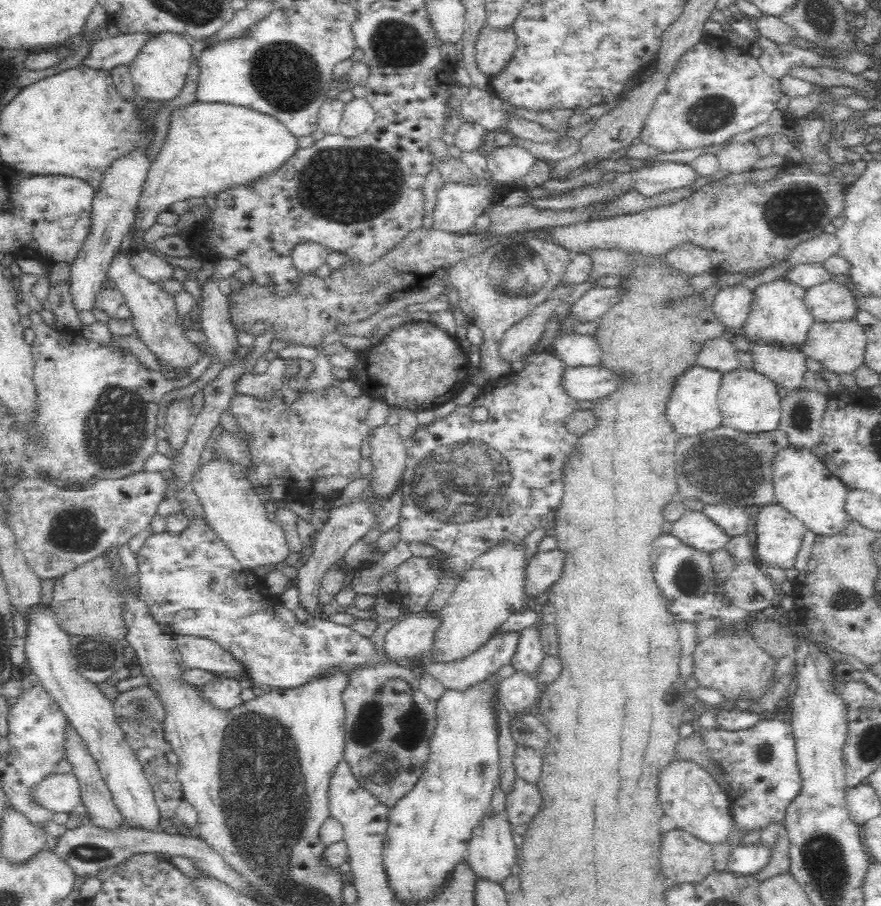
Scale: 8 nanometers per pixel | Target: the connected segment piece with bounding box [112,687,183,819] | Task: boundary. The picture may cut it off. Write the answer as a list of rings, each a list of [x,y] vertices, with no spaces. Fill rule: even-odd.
[[[138,687],[118,694],[112,700],[112,708],[124,740],[138,757],[140,765],[144,768],[145,776],[154,789],[156,798],[161,802],[162,818],[172,819],[183,798],[183,788],[177,777],[177,768],[172,767],[169,761],[170,752],[174,752],[174,745],[166,739],[166,733],[164,733],[164,722],[168,718],[166,701],[162,701],[158,689],[149,690]]]

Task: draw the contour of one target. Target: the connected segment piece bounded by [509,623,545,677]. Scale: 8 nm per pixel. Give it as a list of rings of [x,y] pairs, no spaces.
[[[540,623],[532,624],[518,634],[517,647],[509,663],[515,669],[524,669],[535,677],[533,670],[545,657],[540,635]]]

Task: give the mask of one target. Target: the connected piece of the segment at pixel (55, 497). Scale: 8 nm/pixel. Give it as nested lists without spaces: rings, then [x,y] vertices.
[[[149,471],[116,481],[94,481],[77,486],[60,487],[42,481],[20,481],[10,488],[4,525],[12,535],[14,547],[22,553],[26,565],[37,578],[54,582],[96,556],[119,550],[129,544],[130,538],[147,531],[162,502],[164,484],[166,480],[159,472]]]

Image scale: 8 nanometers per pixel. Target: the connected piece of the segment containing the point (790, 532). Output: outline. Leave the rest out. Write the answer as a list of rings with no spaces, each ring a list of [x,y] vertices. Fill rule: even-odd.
[[[778,503],[762,506],[753,521],[756,559],[782,570],[794,568],[805,525]]]

